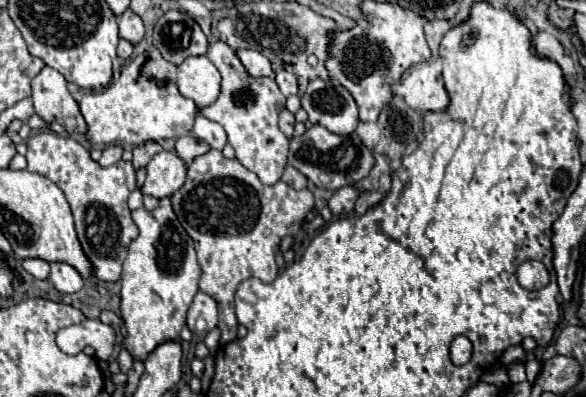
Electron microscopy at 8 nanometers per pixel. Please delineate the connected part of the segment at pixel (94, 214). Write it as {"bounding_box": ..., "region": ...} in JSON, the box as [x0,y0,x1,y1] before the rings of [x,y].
{"bounding_box":[25,131,139,281],"region":[[[43,131],[29,137],[25,157],[27,171],[35,171],[51,179],[65,193],[75,217],[77,237],[91,263],[93,275],[101,281],[119,281],[127,249],[139,235],[139,229],[133,223],[131,211],[127,207],[129,191],[133,191],[137,183],[131,161],[119,161],[103,169],[89,157],[89,151],[81,143],[71,137],[61,137],[53,131]]]}

